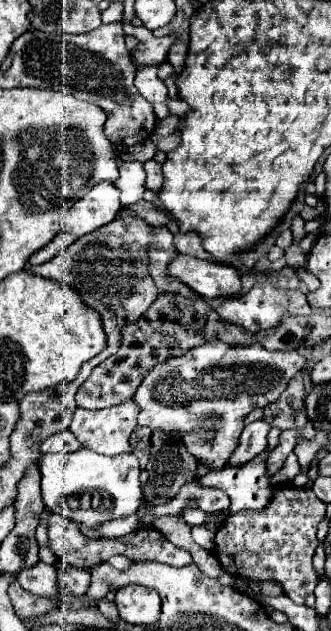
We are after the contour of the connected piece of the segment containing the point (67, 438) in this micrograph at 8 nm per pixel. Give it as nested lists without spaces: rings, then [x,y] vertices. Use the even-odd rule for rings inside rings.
[[[70,430],[56,432],[54,436],[50,436],[48,440],[44,440],[40,444],[40,452],[42,454],[50,454],[50,452],[76,452],[78,448],[82,448],[82,444],[76,440],[76,436],[72,436]]]

